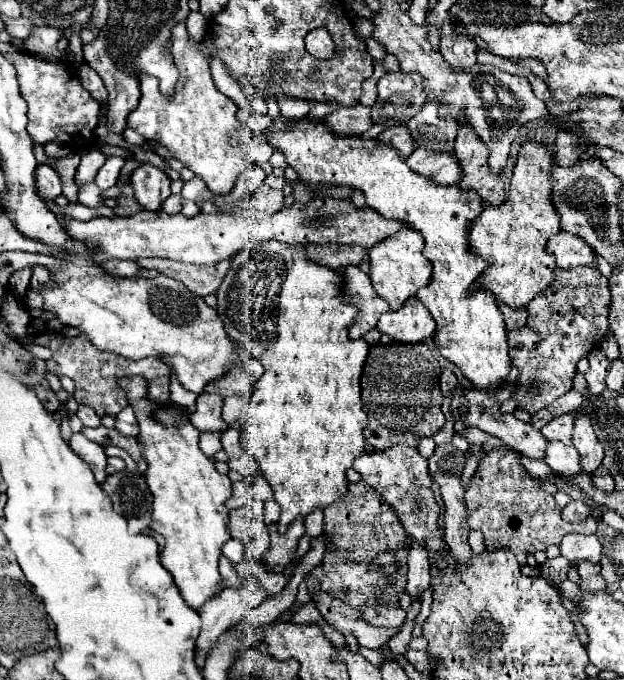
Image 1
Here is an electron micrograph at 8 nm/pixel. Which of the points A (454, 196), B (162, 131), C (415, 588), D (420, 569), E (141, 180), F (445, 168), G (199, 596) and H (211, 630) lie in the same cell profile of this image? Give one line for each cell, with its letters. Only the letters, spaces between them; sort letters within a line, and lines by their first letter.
A
B
C D
E
F
G
H

